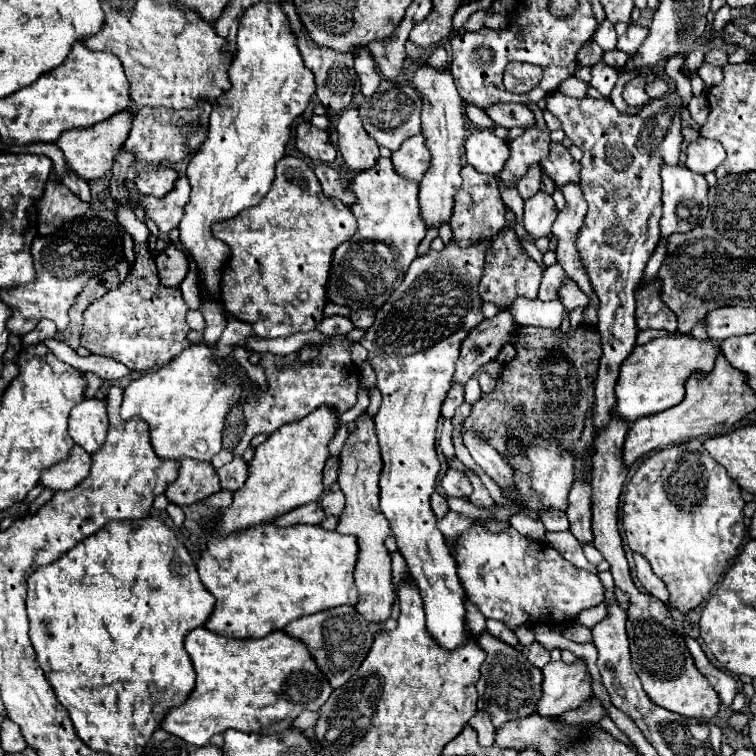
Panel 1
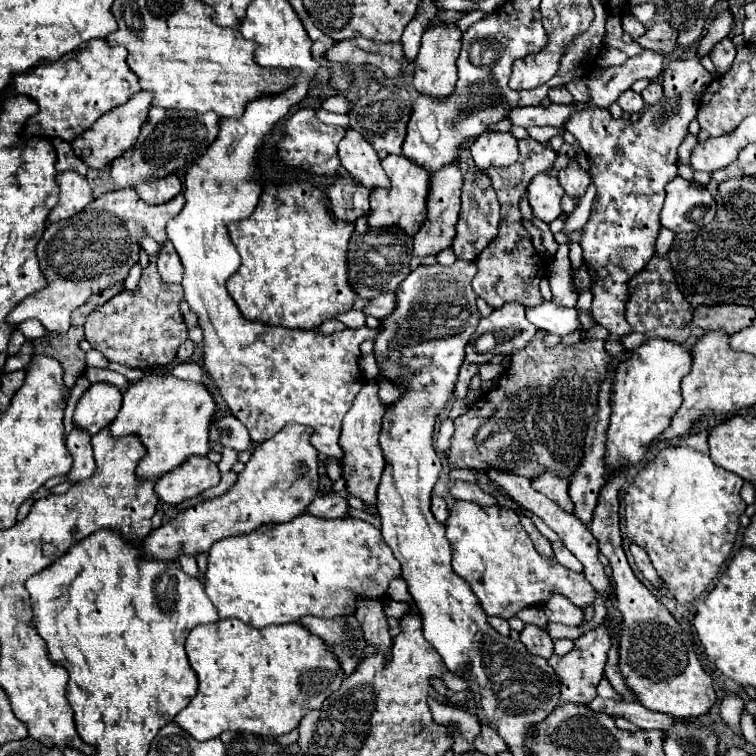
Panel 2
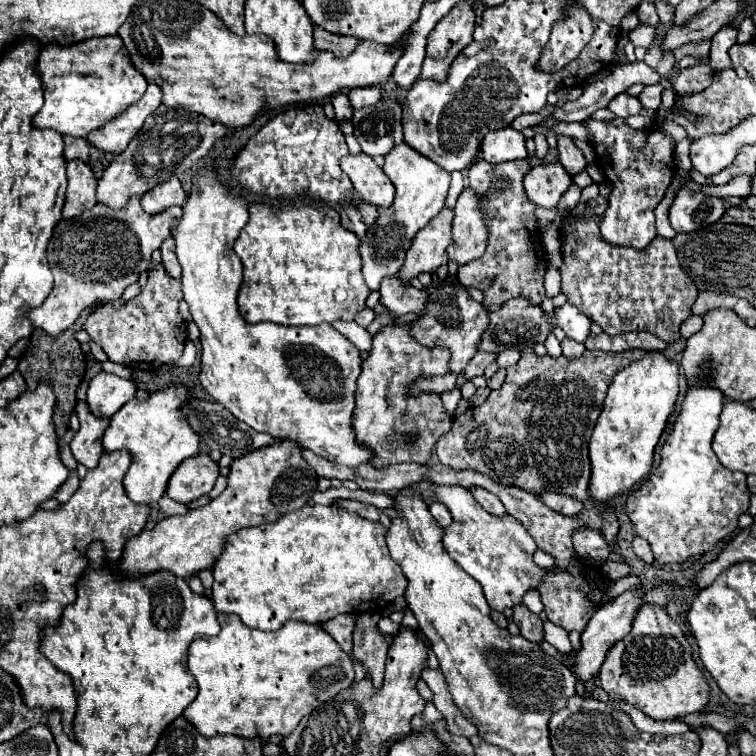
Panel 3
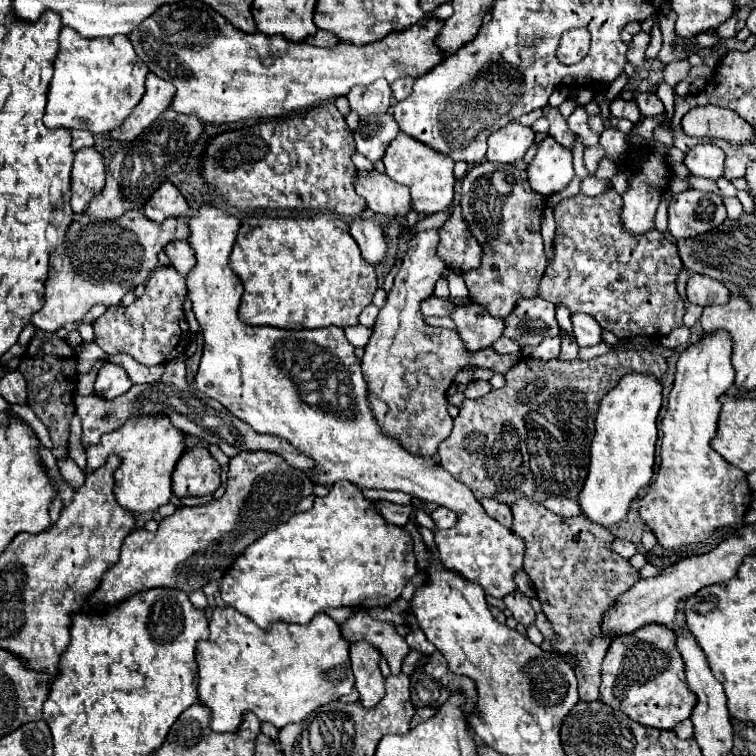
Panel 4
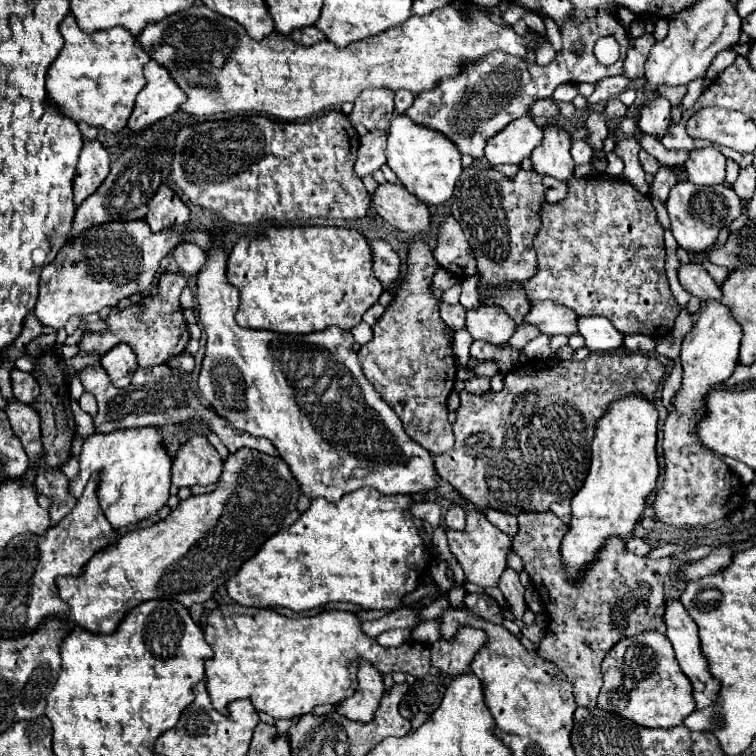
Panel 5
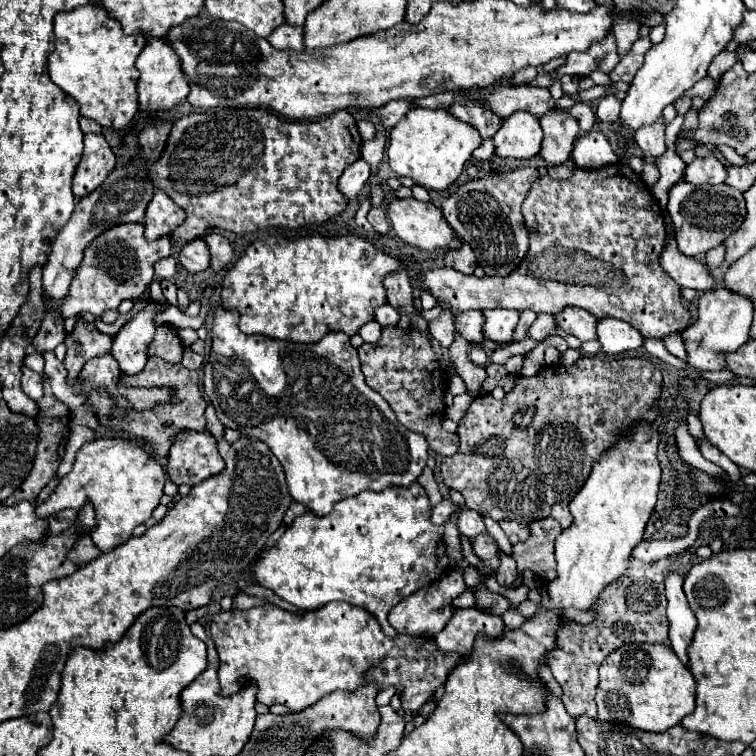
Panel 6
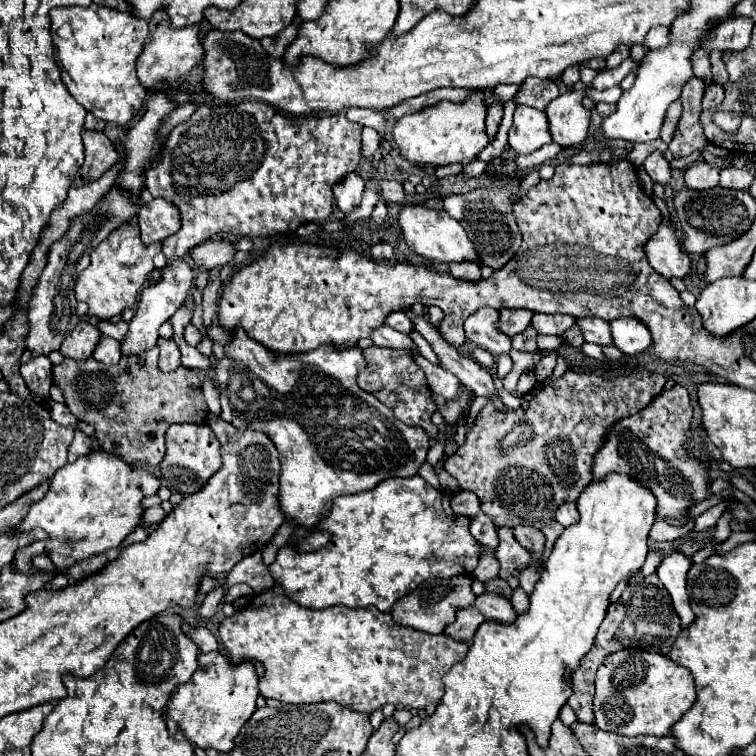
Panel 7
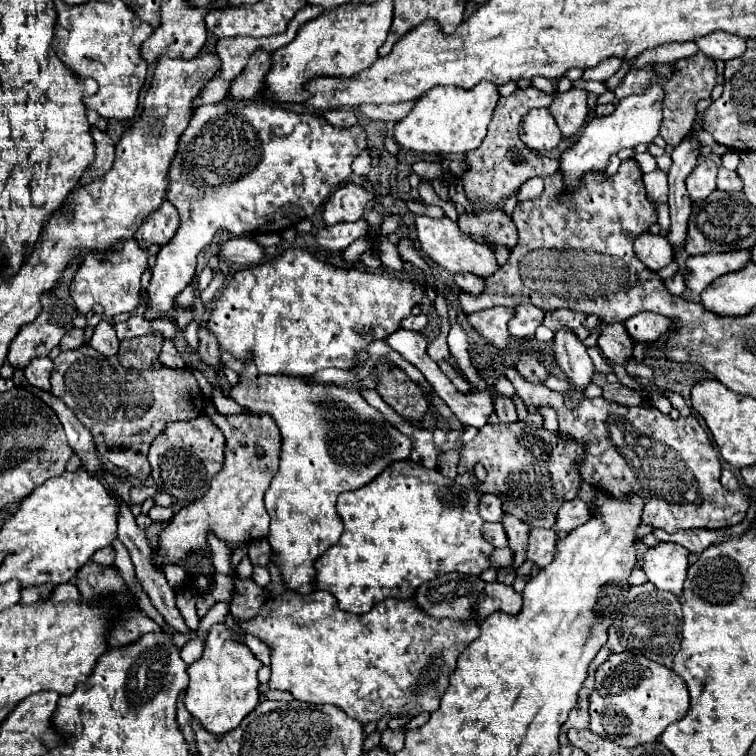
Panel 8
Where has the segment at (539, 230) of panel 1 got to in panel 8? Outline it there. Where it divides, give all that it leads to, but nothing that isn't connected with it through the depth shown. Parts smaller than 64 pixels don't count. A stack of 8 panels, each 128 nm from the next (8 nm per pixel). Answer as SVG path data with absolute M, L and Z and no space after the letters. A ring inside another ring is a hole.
M570 88L568 92L562 92L556 96L556 100L550 104L550 114L554 116L556 124L560 126L564 136L578 134L580 126L584 124L588 110L586 110L586 90L582 88Z

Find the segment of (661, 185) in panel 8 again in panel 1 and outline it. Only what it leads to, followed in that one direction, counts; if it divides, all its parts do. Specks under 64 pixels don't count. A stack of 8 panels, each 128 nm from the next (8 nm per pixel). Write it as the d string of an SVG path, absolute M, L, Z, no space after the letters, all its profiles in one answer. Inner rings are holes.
M656 78L654 82L650 82L650 84L646 84L646 94L650 96L650 98L660 98L660 96L664 96L666 92L668 92L668 82L664 82L662 78Z

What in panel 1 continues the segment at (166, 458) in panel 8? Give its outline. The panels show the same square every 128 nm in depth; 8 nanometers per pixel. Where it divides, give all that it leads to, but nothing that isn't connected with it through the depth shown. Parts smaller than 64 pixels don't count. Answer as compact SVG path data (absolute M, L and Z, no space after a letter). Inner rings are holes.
M182 458L178 478L168 484L166 498L176 506L186 506L204 500L210 494L220 492L220 480L216 468L210 462Z

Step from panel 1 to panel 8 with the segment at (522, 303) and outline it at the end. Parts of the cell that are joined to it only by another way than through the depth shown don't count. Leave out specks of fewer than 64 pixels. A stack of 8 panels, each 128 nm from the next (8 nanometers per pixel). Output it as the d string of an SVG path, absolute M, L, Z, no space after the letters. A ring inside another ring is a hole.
M640 312L626 320L626 328L636 342L650 342L666 334L672 326L672 320L654 312Z

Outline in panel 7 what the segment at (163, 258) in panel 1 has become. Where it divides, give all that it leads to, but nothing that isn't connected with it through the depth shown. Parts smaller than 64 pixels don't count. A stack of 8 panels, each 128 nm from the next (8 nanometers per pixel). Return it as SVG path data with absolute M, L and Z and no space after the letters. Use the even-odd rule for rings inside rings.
M214 240L192 248L192 258L196 264L212 270L230 264L236 256L236 246L232 240Z

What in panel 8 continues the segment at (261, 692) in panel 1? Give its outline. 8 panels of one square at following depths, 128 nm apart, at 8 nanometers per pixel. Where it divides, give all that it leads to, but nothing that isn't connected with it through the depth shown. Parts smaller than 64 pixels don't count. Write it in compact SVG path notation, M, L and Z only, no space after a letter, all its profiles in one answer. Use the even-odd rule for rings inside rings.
M286 590L276 600L266 600L256 618L240 624L244 632L258 636L270 646L270 688L288 690L300 702L332 704L344 710L350 718L358 720L362 726L380 722L386 716L414 718L420 712L438 710L440 698L444 696L450 676L456 670L458 654L480 634L478 622L472 618L432 618L414 598L382 600L364 616L352 616L350 612L340 610L336 602L338 600L324 590L308 596Z

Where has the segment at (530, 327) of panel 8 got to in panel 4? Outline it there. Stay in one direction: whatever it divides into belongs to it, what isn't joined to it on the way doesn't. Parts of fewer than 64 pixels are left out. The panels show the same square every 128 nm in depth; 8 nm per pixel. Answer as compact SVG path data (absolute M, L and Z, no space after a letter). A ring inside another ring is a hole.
M478 304L458 306L450 318L456 322L456 332L470 352L492 346L506 328L504 320L494 318L488 310L480 310Z

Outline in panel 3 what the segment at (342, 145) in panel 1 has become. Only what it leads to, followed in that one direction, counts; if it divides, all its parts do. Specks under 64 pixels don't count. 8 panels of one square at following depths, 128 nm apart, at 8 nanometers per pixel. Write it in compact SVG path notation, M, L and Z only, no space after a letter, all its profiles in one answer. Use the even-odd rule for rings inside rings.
M366 154L346 156L342 160L342 170L348 174L358 196L374 206L388 208L394 202L394 186L380 166Z

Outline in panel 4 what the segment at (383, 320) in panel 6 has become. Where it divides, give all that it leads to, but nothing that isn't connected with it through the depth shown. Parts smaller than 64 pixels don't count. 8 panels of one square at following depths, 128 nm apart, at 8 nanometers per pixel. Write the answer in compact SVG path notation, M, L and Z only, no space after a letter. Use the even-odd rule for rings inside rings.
M370 304L370 306L366 306L364 310L362 310L362 314L360 314L360 324L364 324L364 326L374 326L374 320L376 320L376 316L378 316L378 308L374 306L374 304Z

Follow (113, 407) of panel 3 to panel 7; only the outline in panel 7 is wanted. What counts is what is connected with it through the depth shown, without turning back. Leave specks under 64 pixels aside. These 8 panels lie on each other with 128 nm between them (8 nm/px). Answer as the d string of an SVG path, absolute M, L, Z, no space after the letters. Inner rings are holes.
M250 100L240 104L202 104L186 122L168 134L164 158L146 174L148 192L154 198L172 200L182 214L182 228L162 242L162 252L168 266L160 270L160 280L142 290L138 310L130 320L130 330L122 342L122 354L140 354L152 348L158 340L158 328L164 324L186 300L194 284L194 272L184 258L198 244L208 242L212 236L224 232L234 236L276 236L294 232L304 222L324 220L334 206L332 188L346 174L354 172L361 160L362 126L346 120L346 116L302 118L286 116L270 104Z

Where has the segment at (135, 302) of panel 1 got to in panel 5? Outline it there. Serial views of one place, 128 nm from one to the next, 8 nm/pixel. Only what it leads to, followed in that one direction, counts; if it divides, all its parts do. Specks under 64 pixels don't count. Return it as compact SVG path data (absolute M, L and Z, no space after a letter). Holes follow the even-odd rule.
M178 272L160 274L160 292L154 298L146 298L138 306L130 306L126 310L114 310L108 318L110 330L106 330L104 334L84 330L84 334L78 342L78 354L76 356L98 356L98 358L102 358L116 344L126 342L136 352L138 364L142 368L166 364L168 360L176 358L178 354L182 354L186 350L188 340L190 340L188 326L186 326L186 320L182 316L182 306L178 302L178 296L186 284L188 284L186 278Z

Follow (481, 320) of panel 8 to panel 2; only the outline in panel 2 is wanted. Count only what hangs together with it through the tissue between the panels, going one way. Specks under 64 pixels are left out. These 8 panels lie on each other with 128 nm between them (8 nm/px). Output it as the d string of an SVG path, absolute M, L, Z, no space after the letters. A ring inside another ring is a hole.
M380 292L370 306L364 308L364 312L368 316L376 316L378 320L382 320L384 316L390 316L396 310L396 292Z

